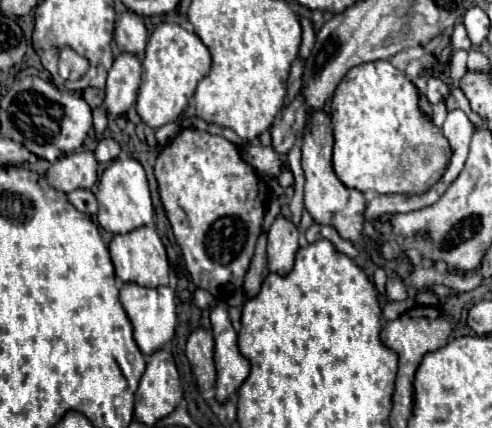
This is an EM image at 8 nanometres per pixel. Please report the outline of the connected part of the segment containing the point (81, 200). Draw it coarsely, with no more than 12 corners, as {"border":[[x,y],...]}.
{"border":[[89,189],[67,197],[81,213],[97,213],[97,197]]}

